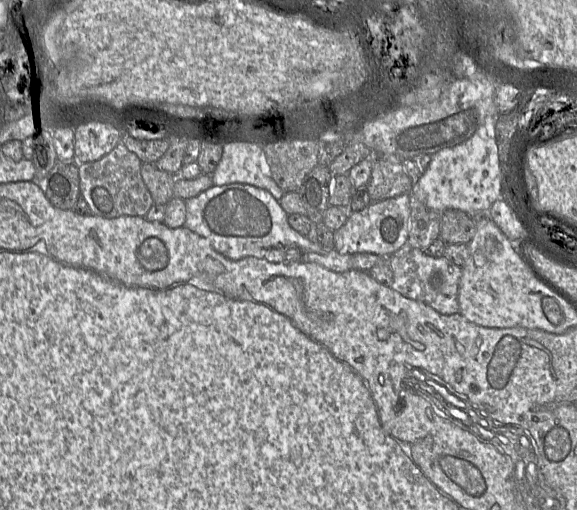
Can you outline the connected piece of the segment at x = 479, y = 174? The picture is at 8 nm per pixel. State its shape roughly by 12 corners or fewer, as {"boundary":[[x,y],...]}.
{"boundary":[[497,121],[431,155],[410,197],[487,214],[501,198]]}

